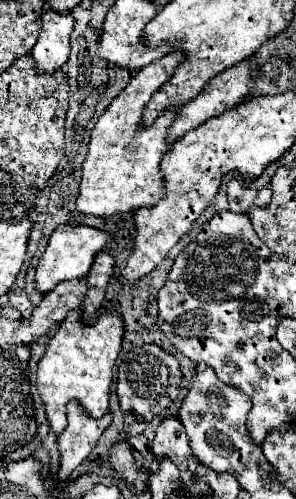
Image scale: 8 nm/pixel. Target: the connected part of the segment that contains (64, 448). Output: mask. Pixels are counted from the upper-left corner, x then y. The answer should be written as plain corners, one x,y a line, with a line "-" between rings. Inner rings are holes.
78,401
68,403
68,427
58,437
60,479
66,479
90,455
96,441
110,423
110,413
106,413
102,419
94,419

